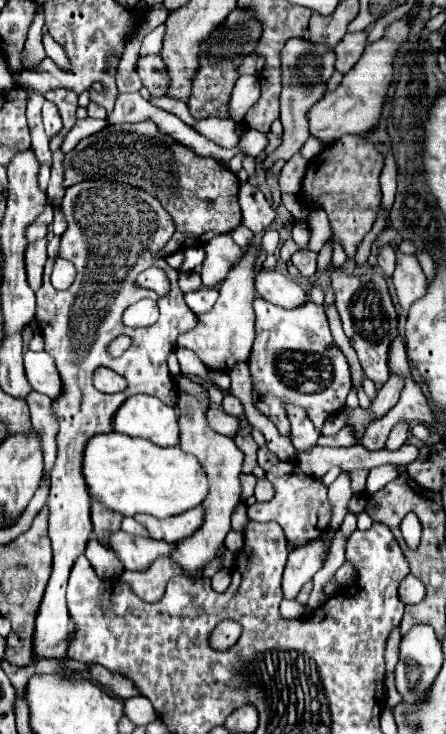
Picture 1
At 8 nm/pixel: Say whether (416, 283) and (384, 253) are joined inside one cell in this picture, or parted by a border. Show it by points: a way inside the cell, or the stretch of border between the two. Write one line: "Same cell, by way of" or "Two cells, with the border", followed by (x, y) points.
Two cells, with the border (391, 246), (396, 253), (395, 270), (393, 276), (391, 277)

